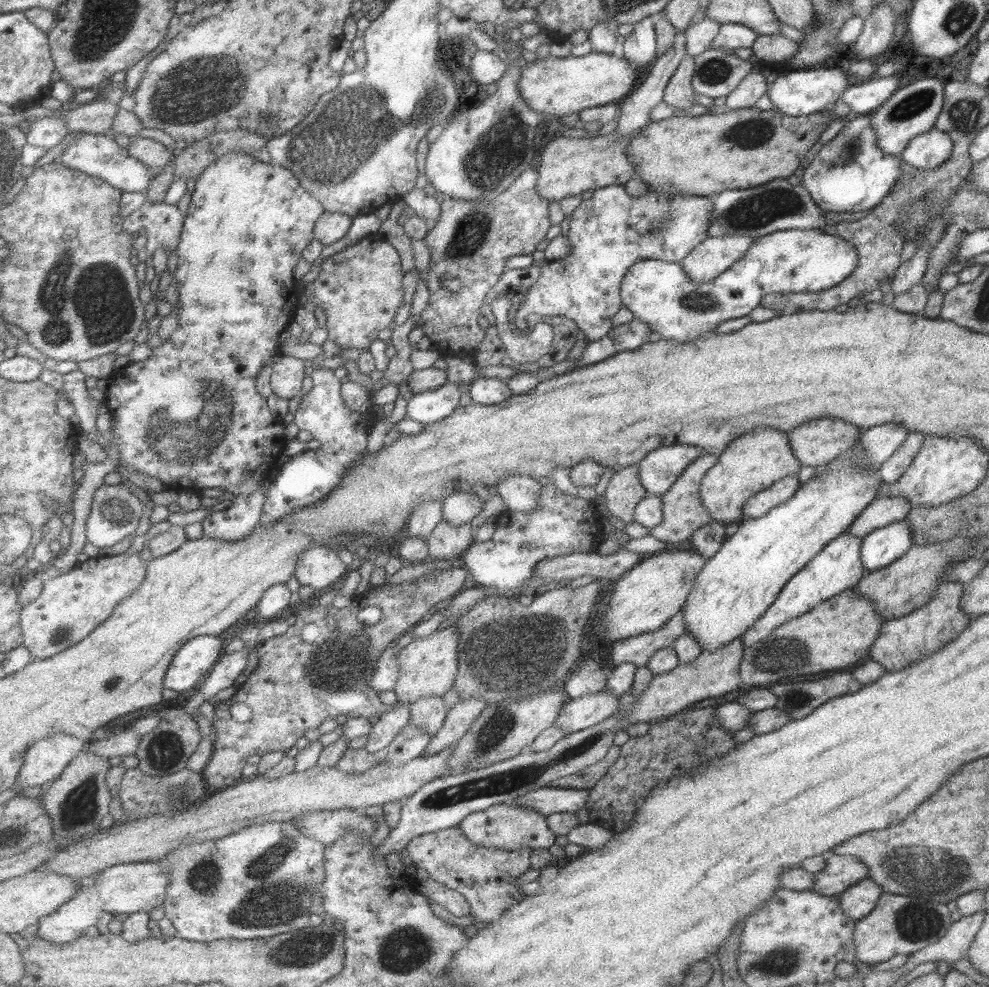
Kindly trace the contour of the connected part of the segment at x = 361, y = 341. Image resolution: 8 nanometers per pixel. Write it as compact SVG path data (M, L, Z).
M372 234L357 244L325 258L315 282L305 285L311 307L317 305L327 316L328 339L342 348L370 348L381 330L395 321L405 297L405 271L397 245Z

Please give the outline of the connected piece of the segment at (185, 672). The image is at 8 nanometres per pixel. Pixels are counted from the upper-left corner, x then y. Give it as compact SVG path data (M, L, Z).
M202 635L185 644L166 674L166 688L179 692L187 692L204 681L217 660L222 658L223 640L217 636Z

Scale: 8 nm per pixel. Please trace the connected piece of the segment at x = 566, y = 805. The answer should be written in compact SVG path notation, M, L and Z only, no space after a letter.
M549 786L526 794L511 803L536 808L539 812L549 816L549 814L557 814L557 812L576 814L579 810L585 809L589 801L590 789L579 790Z

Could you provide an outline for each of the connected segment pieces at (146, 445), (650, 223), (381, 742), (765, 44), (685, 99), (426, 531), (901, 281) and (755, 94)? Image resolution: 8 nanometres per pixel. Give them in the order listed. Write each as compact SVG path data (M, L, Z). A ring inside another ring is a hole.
M229 152L229 154L225 154L223 158L219 158L215 164L211 164L209 168L205 168L203 172L201 173L201 176L198 178L197 181L195 181L191 185L191 195L192 195L192 205L190 208L189 214L186 216L186 221L184 224L184 231L182 232L182 239L180 242L180 245L178 246L178 255L179 255L179 264L178 264L178 269L176 272L175 276L175 282L177 282L177 290L179 292L179 310L178 310L178 315L180 317L179 319L179 327L175 329L175 331L169 336L169 338L163 340L163 343L159 345L158 347L153 348L153 353L146 358L145 360L142 361L137 361L135 363L130 362L125 366L124 368L118 368L115 370L115 373L111 375L111 377L108 379L108 388L107 391L105 392L105 402L107 404L107 407L109 408L109 412L111 414L112 420L116 421L115 424L115 431L109 431L107 434L107 437L114 440L115 444L118 445L119 452L120 452L120 460L123 462L123 465L126 465L127 467L136 470L137 472L147 474L153 478L157 478L159 481L164 482L167 487L170 488L170 486L177 486L177 488L188 488L190 491L200 491L205 489L214 489L214 488L219 488L219 489L224 489L226 492L231 493L234 497L232 498L232 504L225 508L224 511L216 511L213 512L212 514L209 514L206 518L202 520L201 528L203 531L203 535L211 538L215 538L217 540L223 540L225 542L239 542L239 540L245 540L247 536L251 536L253 534L253 530L257 530L260 527L261 520L263 518L263 512L264 512L264 507L265 504L267 503L267 493L263 492L261 490L261 482L267 478L267 474L269 470L273 466L278 466L282 460L282 452L285 450L285 446L287 446L287 438L285 438L285 424L283 421L280 419L280 416L276 415L271 409L270 406L268 405L268 400L267 397L261 396L259 392L257 392L257 386L255 386L255 382L257 382L257 374L261 372L261 368L275 356L281 355L281 342L279 342L279 338L281 338L281 332L285 331L287 329L287 326L291 324L293 316L296 315L296 312L301 308L300 305L300 295L297 294L297 279L295 279L295 276L293 276L293 272L295 272L295 266L301 262L301 260L304 260L303 255L304 251L306 250L306 247L309 247L311 242L314 241L314 239L320 240L324 246L329 246L331 244L335 244L336 242L339 242L346 234L347 232L350 231L351 225L353 224L353 219L350 216L347 216L346 214L339 214L338 212L329 212L326 210L326 208L323 206L322 201L320 201L318 198L315 198L301 183L300 180L298 179L298 176L291 171L289 168L285 168L280 165L276 165L273 163L270 164L265 164L265 162L261 162L261 160L257 160L257 158L253 158L253 156L250 156L250 154L235 154L235 152Z
M609 185L594 189L591 197L584 200L571 215L568 237L573 250L571 256L561 260L547 262L542 266L542 273L535 286L529 290L527 298L519 306L515 316L515 326L525 330L527 318L531 314L541 316L563 316L574 320L582 332L592 341L601 339L610 332L611 317L622 307L621 284L628 269L638 260L655 259L677 263L706 237L708 216L712 207L710 196L687 196L675 194L663 196L647 191L641 197L631 197L625 193L624 185Z
M399 702L400 707L395 707L389 712L380 715L376 720L373 730L367 736L365 748L376 755L380 755L394 741L394 738L408 725L412 719L410 714L411 705L413 702Z
M757 35L750 49L757 59L777 63L791 58L797 48L798 44L782 35Z
M684 57L677 65L669 82L665 86L662 101L678 110L689 110L693 106L693 90L691 78L693 77L693 57Z
M445 499L439 501L427 501L423 505L419 505L413 513L413 517L407 525L408 536L411 539L425 538L437 529L437 526L443 521L443 508Z
M923 244L922 248L916 249L911 258L900 263L894 277L890 280L891 292L894 296L906 293L913 284L919 282L923 276L930 250L931 248L928 244Z
M759 72L747 74L735 90L726 96L726 101L722 107L724 110L735 110L741 108L751 108L763 96L771 84L767 84L766 77Z

